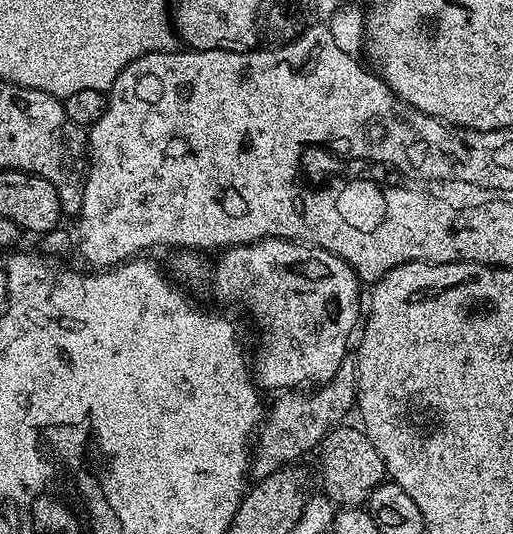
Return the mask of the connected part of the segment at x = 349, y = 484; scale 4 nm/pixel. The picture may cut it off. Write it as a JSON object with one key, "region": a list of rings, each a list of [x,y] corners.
{"region":[[[343,426],[332,427],[317,448],[319,467],[323,470],[323,491],[332,499],[330,500],[332,504],[363,505],[371,496],[371,490],[384,482],[383,462],[377,449],[373,449],[373,441],[369,441],[369,437],[362,429],[358,426]]]}

